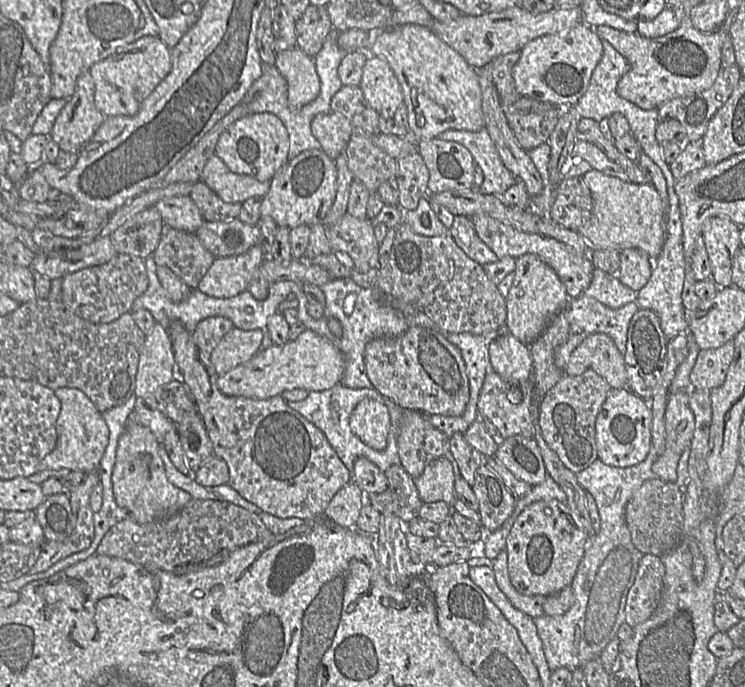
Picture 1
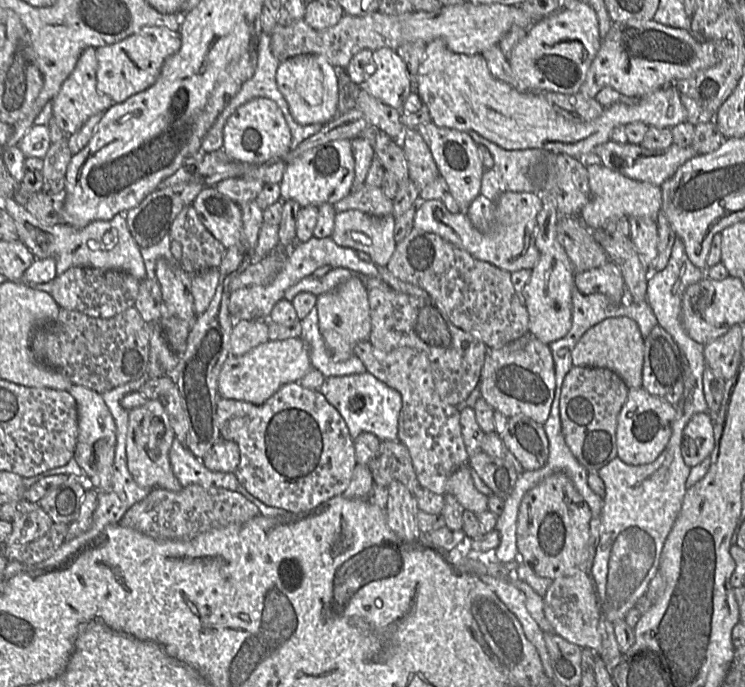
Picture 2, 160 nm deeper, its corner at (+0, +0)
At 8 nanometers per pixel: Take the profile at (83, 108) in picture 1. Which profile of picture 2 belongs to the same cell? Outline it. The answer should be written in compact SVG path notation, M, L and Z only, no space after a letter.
M88 47L81 53L73 71L63 82L60 90L51 101L52 117L66 136L70 136L78 131L91 116L103 113L112 106L110 97L97 90L96 50L94 47Z

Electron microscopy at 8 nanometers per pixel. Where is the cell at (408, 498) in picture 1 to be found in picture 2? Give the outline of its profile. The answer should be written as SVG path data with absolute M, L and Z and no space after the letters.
M399 440L381 441L377 456L369 463L374 483L388 487L398 481L416 496L421 485L408 448Z

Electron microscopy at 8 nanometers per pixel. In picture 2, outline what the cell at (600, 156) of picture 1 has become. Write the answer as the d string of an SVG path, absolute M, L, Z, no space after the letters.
M611 140L596 146L593 152L600 157L601 164L605 167L619 172L630 179L649 182L659 187L670 179L683 163L697 155L697 152L691 145L679 147L671 144L666 150L654 152L645 149L640 144L619 144Z

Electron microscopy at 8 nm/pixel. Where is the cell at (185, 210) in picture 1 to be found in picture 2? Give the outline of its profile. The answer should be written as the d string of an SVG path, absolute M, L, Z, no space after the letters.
M212 186L205 187L191 205L202 224L226 249L236 243L242 228L242 211L238 203Z

